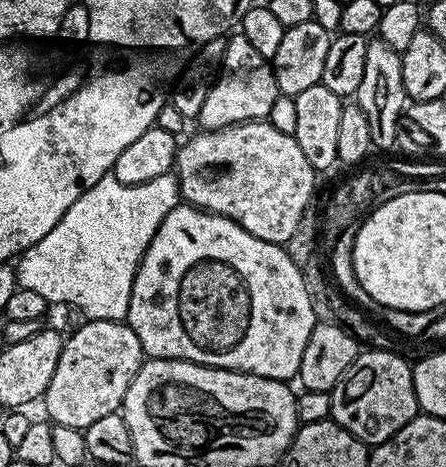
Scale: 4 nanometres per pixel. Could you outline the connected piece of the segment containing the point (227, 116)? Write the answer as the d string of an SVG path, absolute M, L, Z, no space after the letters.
M234 33L225 43L222 67L220 63L220 70L210 86L208 97L204 97L204 105L196 120L197 126L204 131L224 129L237 123L269 120L272 105L276 105L280 94L271 60L260 57L260 52L249 43L248 37Z

